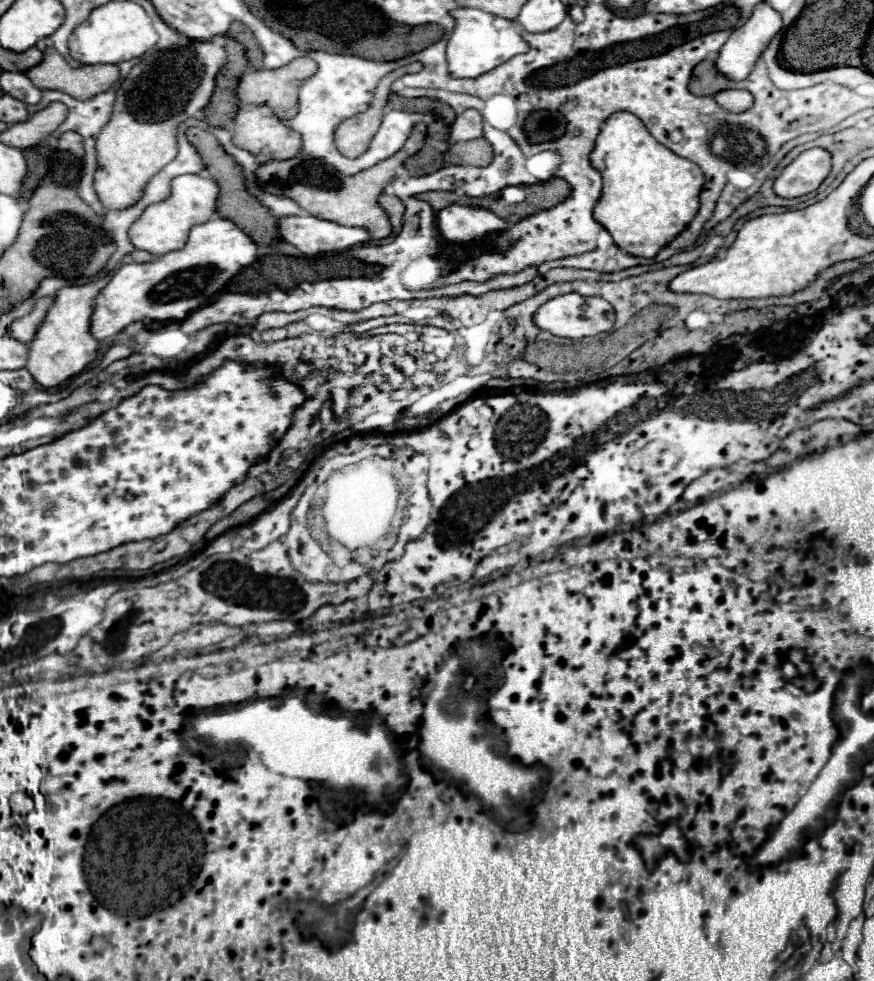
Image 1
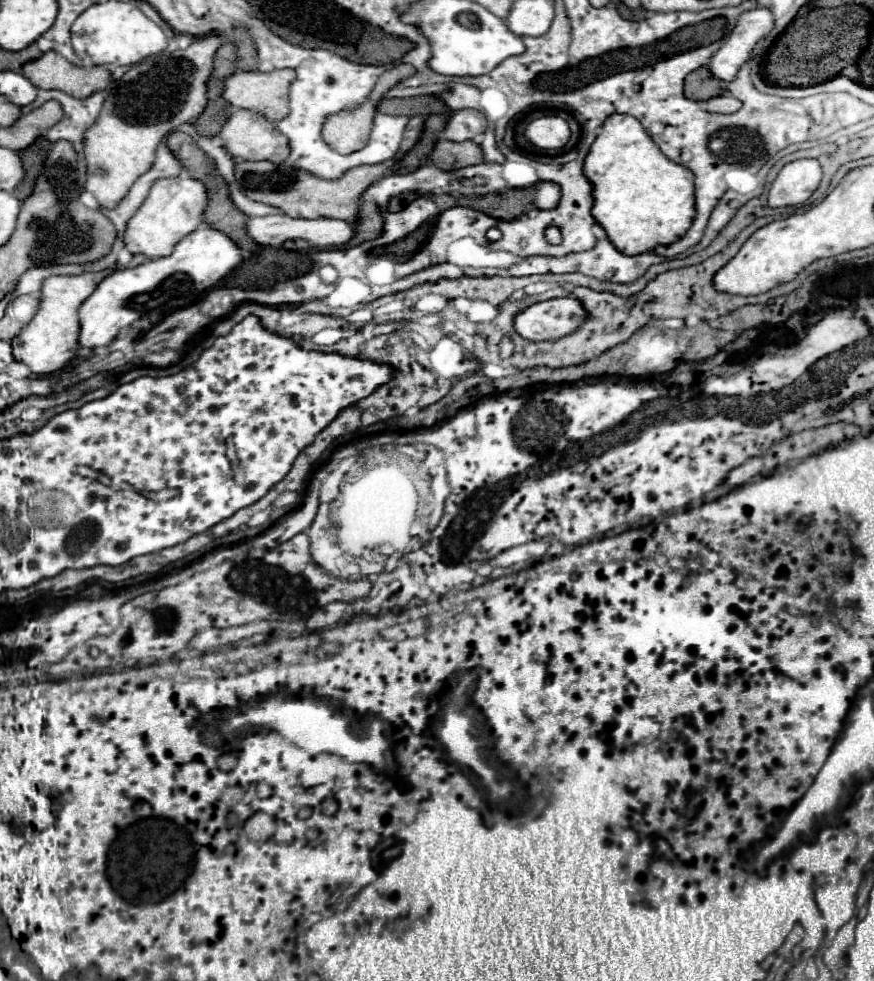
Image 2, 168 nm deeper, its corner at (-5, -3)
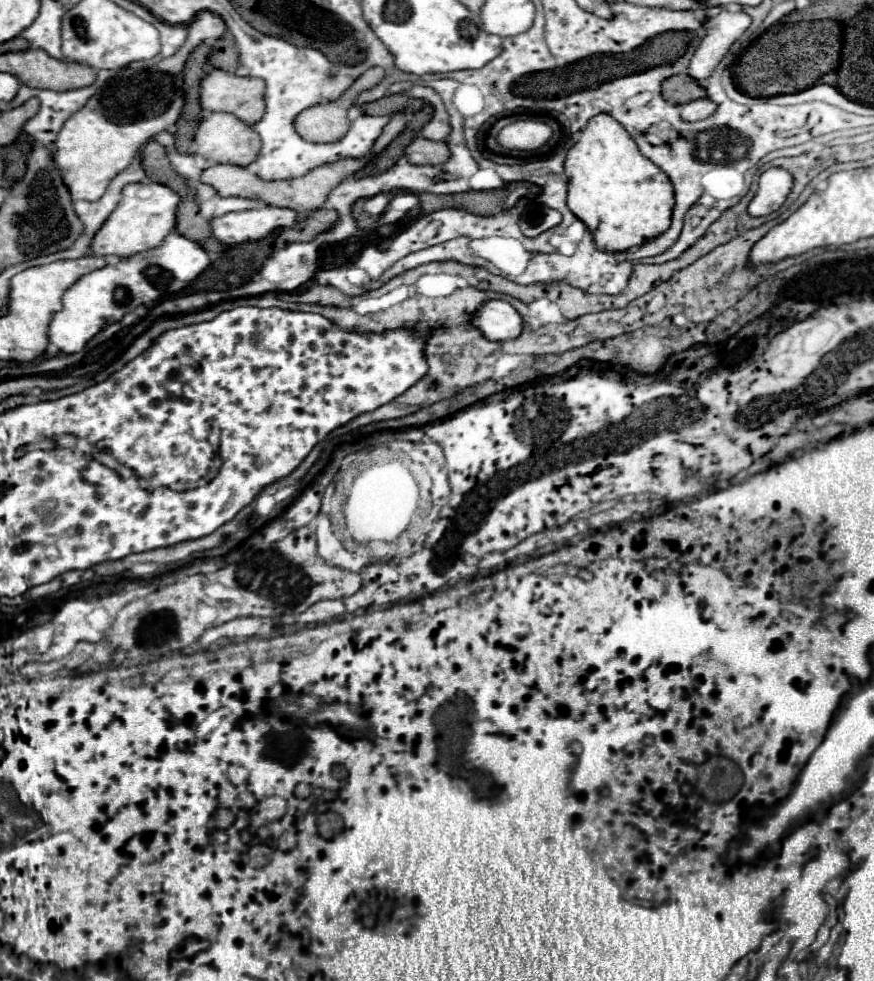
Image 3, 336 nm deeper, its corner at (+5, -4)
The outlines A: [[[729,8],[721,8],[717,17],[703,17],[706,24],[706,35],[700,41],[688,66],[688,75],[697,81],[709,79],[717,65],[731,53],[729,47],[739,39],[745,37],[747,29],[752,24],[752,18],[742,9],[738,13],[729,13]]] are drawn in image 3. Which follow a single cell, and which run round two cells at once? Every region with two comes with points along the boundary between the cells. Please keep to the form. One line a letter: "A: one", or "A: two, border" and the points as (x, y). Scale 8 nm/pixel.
A: one

